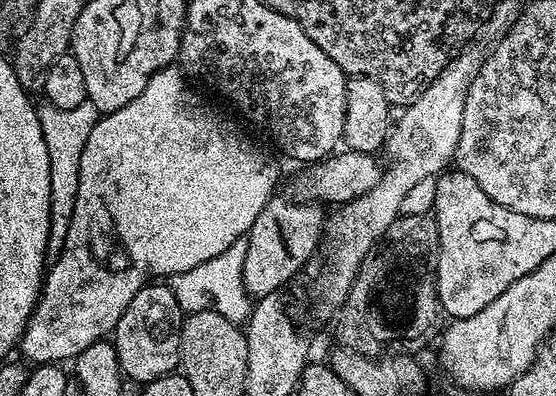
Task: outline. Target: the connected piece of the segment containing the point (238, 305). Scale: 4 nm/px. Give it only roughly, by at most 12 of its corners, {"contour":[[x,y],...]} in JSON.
{"contour":[[246,237],[172,274],[185,312],[216,310],[246,323],[253,299],[243,283]]}

